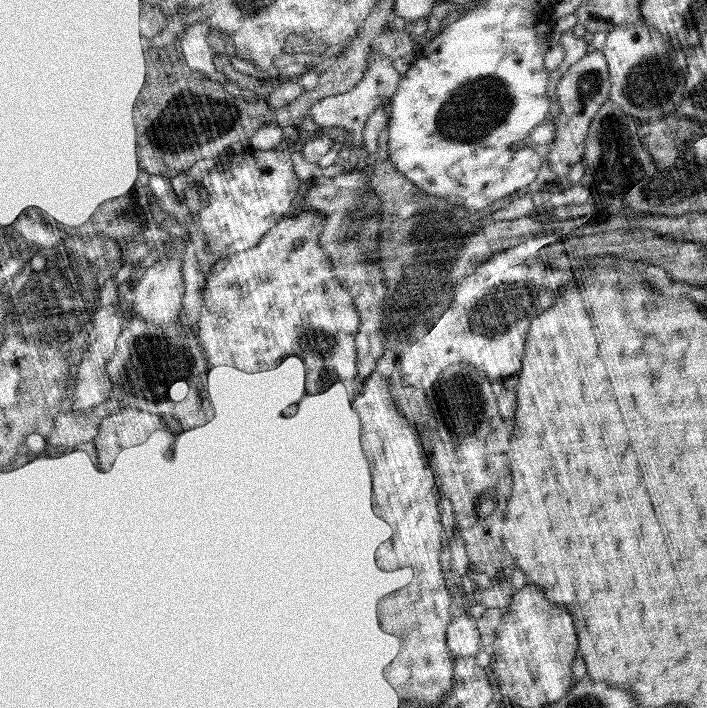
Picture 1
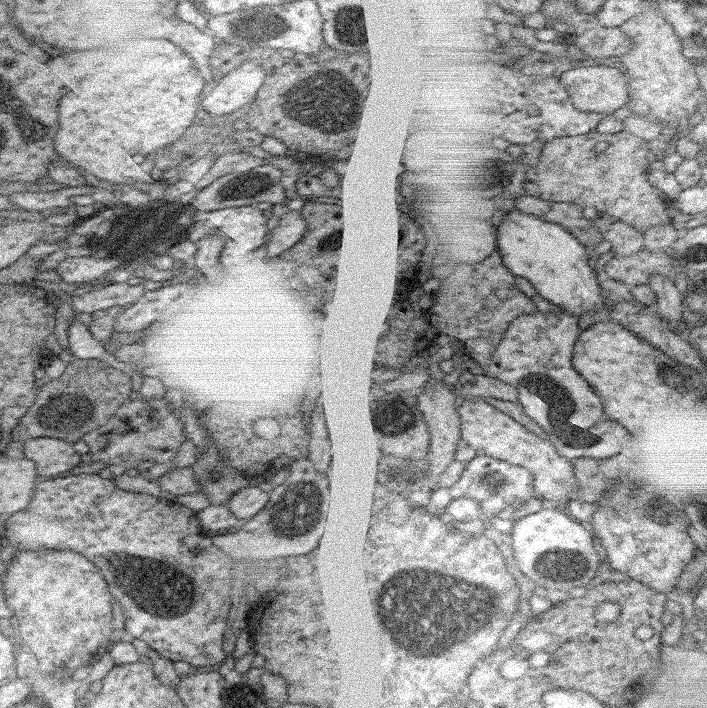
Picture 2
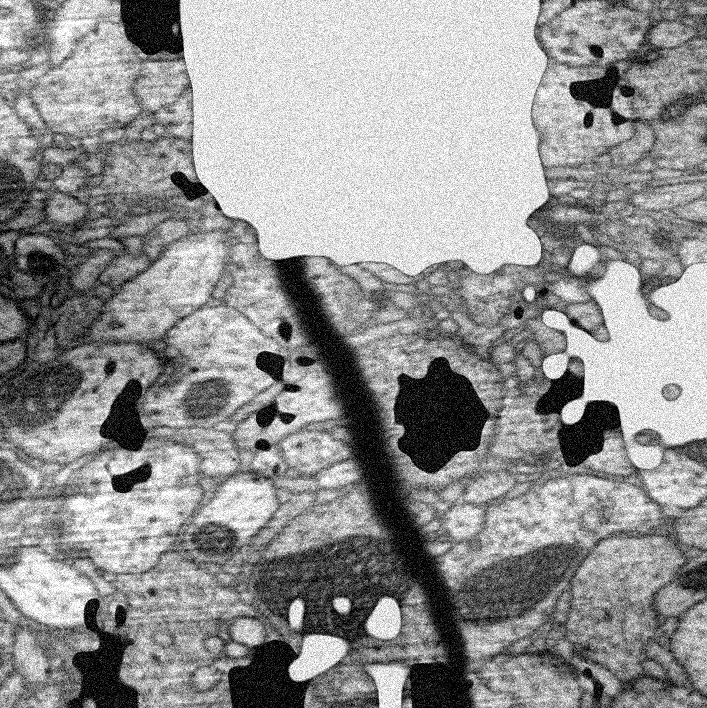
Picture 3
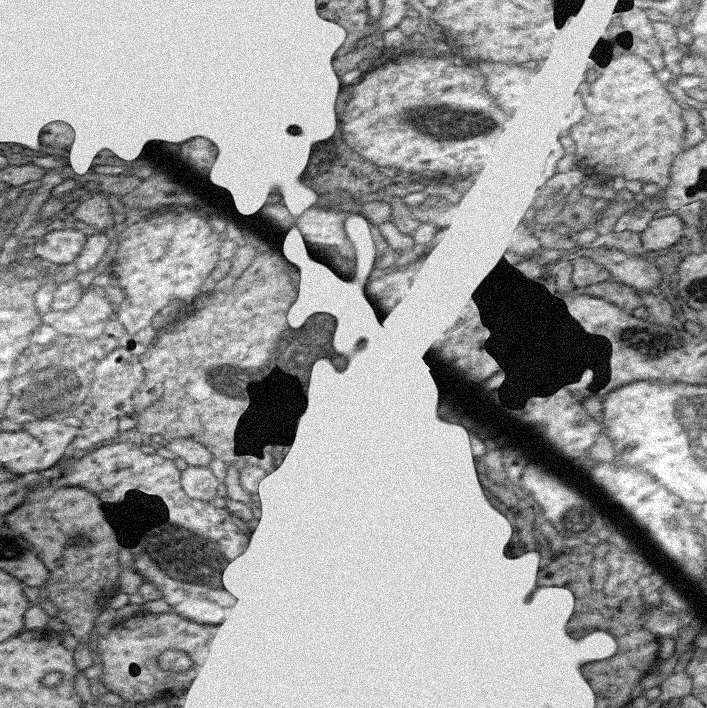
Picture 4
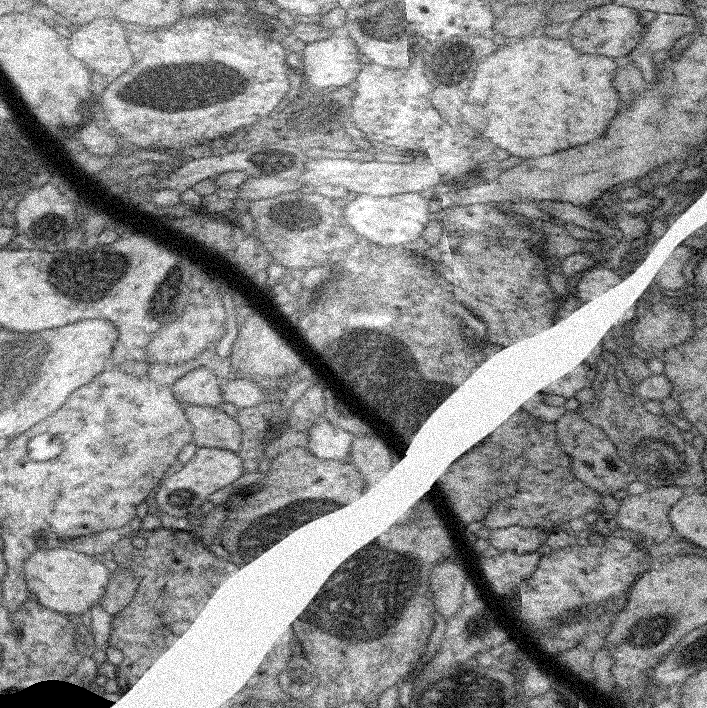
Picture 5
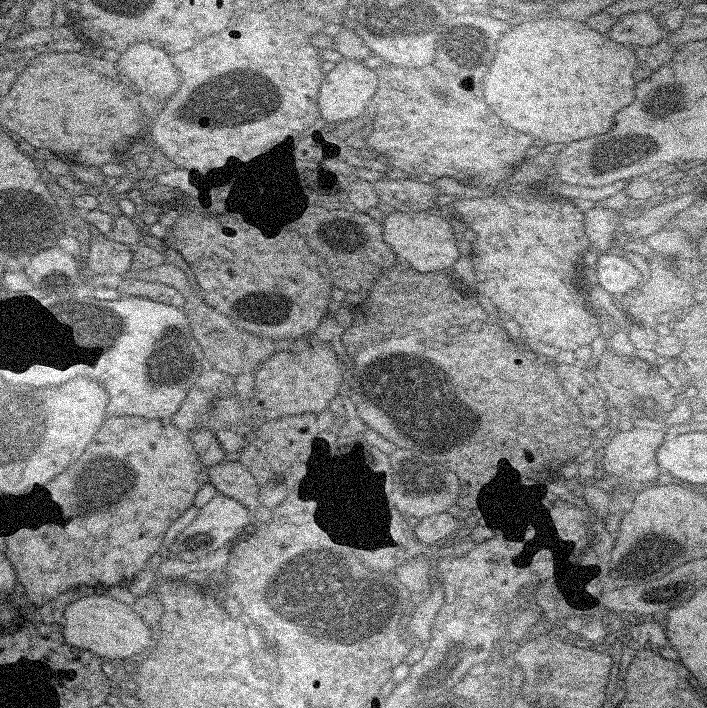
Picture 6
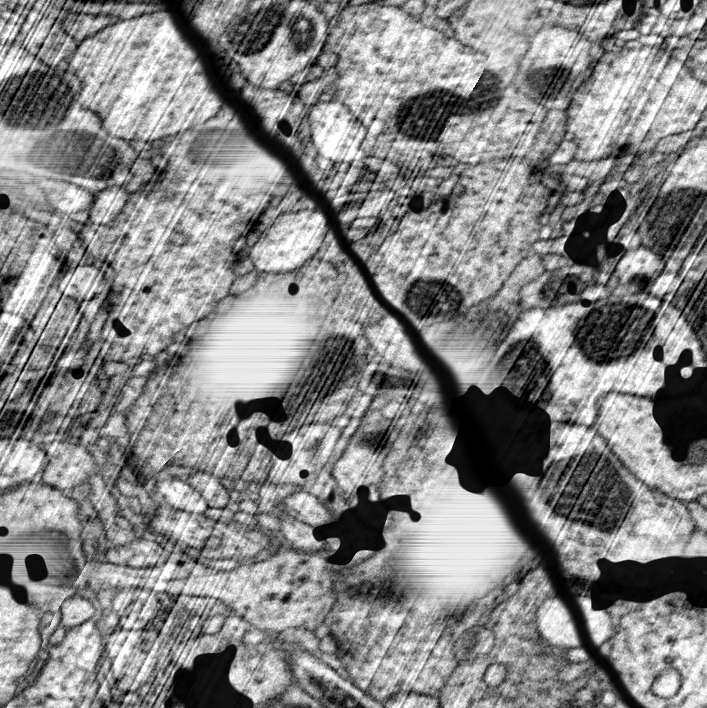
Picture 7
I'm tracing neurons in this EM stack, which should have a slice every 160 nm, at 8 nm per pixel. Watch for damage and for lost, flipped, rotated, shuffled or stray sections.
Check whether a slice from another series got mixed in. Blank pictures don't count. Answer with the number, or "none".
1

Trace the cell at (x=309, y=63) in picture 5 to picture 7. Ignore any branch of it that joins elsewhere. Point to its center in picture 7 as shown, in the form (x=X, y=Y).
(x=335, y=133)

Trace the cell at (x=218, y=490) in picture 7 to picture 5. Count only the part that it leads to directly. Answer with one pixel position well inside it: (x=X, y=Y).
(x=507, y=511)

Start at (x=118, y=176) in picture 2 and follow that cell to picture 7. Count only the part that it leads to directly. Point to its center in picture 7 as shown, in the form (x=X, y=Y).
(x=161, y=73)

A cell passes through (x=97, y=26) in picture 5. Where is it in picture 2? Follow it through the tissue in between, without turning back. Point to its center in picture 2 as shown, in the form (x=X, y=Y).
(x=599, y=89)

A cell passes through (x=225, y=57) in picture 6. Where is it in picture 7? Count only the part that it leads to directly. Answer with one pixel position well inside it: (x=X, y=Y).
(x=427, y=101)

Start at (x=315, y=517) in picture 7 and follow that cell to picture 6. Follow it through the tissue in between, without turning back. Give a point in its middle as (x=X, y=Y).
(x=431, y=528)

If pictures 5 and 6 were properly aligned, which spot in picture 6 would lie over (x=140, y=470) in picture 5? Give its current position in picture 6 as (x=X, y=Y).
(x=155, y=516)

